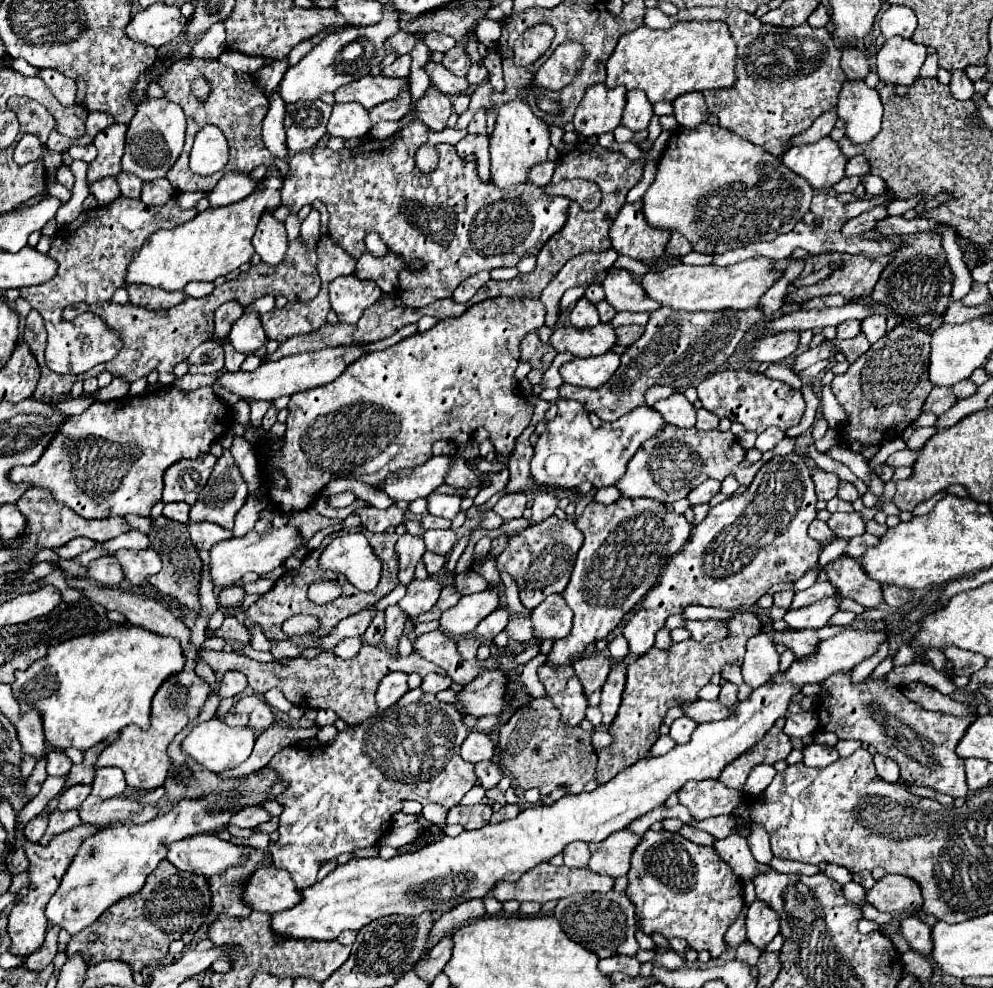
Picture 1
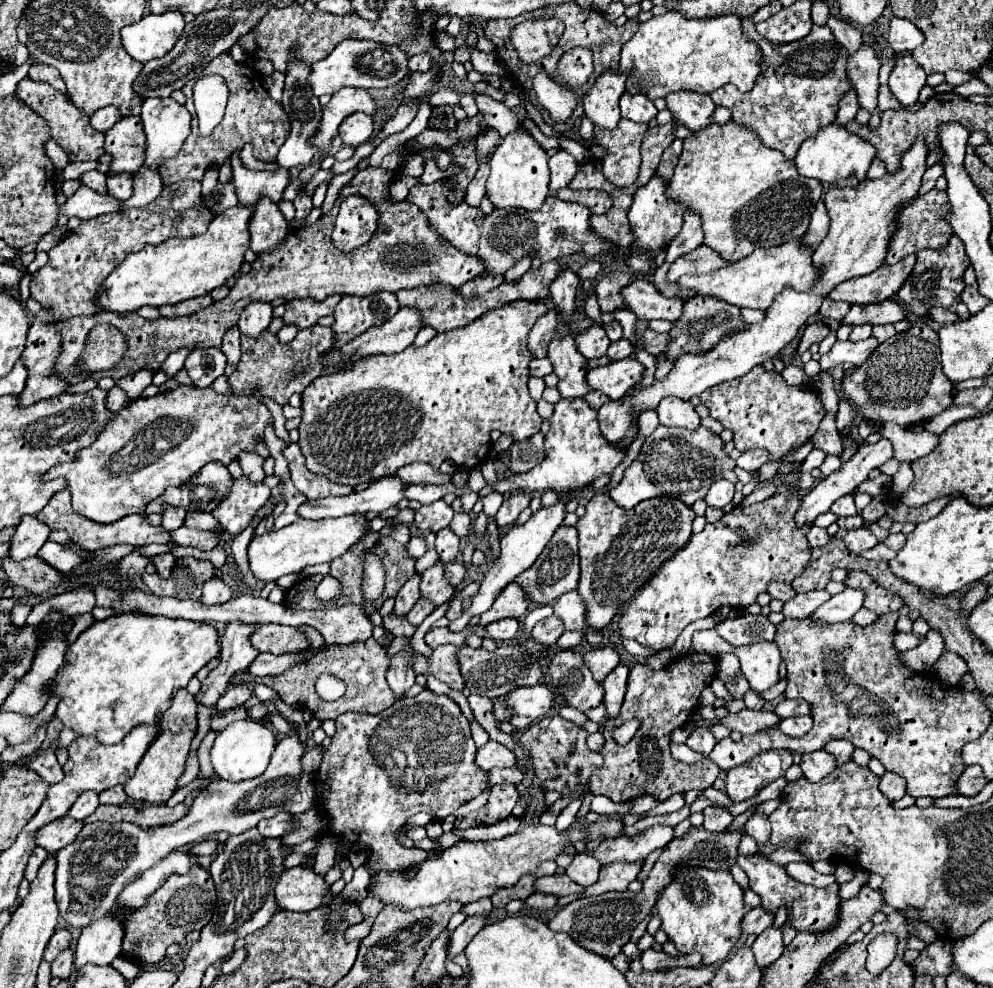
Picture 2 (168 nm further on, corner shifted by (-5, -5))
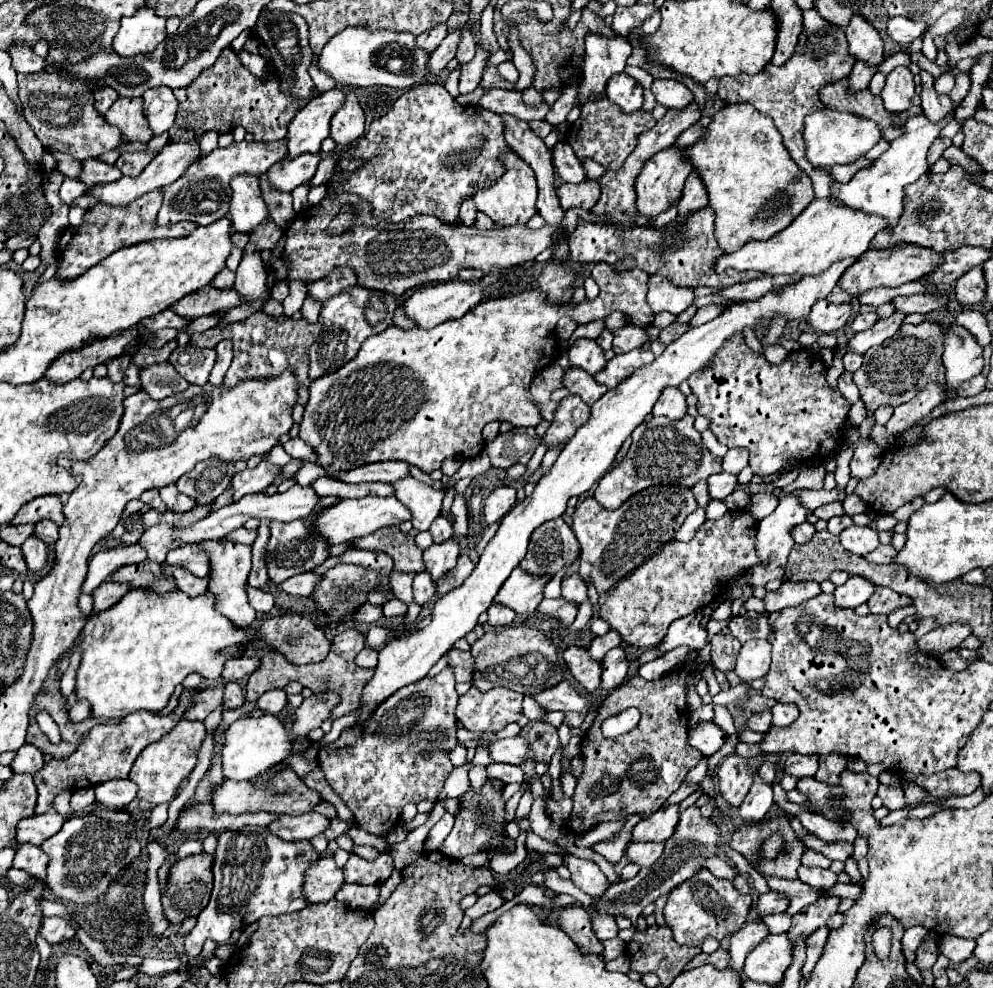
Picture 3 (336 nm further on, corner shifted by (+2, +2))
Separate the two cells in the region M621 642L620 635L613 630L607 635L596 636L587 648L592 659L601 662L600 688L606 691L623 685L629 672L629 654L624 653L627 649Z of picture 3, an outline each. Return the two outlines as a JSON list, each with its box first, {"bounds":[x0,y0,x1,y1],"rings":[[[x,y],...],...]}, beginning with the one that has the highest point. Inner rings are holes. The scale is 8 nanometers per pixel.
[{"bounds":[587,630,622,662],"rings":[[[616,630],[610,631],[607,635],[596,636],[587,648],[588,654],[595,659],[595,661],[602,662],[608,651],[612,648],[621,646],[622,640]]]},{"bounds":[600,646,629,691],"rings":[[[618,646],[608,651],[601,662],[601,683],[600,688],[606,691],[613,691],[623,685],[628,675],[629,654],[626,655],[624,646]]]}]

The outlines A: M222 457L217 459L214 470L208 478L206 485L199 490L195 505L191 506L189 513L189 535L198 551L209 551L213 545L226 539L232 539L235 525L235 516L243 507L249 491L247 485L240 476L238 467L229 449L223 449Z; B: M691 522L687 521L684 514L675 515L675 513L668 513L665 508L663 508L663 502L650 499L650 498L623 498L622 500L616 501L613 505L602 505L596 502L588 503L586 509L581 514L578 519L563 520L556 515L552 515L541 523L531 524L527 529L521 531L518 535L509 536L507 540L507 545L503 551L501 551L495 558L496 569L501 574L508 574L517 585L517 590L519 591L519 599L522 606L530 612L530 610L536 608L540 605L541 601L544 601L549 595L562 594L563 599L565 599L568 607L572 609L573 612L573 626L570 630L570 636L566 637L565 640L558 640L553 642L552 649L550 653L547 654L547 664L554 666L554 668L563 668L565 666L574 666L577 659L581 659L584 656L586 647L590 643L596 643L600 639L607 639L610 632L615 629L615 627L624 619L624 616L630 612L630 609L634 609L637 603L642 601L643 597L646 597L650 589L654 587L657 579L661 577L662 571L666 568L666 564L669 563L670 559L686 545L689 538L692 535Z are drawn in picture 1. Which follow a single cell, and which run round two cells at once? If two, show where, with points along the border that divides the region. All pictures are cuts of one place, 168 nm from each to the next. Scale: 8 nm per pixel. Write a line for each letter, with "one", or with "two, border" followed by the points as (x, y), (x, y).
A: two, border (189, 523), (191, 521), (206, 521), (230, 530)
B: two, border (574, 519), (575, 526), (583, 534), (583, 540), (576, 553), (568, 582), (562, 593)

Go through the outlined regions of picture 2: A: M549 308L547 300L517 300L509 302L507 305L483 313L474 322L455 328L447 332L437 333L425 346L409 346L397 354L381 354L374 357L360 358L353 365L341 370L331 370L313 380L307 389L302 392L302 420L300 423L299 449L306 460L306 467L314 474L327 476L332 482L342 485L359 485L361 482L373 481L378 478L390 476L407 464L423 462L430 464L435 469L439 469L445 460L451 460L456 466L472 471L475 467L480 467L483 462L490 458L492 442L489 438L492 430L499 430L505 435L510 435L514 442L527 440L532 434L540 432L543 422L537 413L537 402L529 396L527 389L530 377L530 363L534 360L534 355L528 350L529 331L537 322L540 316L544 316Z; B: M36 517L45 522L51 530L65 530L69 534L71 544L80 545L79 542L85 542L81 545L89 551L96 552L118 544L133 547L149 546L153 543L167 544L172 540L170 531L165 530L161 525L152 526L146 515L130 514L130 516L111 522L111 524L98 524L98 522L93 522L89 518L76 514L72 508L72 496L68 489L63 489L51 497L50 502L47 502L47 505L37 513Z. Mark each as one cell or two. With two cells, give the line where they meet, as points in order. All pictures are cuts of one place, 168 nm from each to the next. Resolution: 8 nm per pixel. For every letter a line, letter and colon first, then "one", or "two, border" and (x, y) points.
A: one
B: one

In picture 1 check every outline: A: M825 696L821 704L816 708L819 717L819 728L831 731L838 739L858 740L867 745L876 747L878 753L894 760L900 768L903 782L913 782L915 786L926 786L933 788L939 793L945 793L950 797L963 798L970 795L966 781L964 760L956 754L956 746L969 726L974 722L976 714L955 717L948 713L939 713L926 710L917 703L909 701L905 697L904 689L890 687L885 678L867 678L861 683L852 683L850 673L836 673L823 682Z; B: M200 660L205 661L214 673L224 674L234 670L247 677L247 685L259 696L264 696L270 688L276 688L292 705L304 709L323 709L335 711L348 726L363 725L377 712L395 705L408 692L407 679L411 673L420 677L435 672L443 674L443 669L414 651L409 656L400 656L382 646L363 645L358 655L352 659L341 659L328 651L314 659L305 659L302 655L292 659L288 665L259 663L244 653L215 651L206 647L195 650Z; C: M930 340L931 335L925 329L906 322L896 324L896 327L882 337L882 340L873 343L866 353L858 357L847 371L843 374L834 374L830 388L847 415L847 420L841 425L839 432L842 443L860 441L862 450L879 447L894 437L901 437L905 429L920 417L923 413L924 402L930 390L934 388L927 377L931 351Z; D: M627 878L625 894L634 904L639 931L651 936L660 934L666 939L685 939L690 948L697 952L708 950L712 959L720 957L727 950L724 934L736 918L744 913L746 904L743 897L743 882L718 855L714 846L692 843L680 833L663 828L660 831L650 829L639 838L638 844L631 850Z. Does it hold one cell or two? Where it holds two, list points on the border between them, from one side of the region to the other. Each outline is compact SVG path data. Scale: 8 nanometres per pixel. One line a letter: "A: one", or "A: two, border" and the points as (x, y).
A: one
B: two, border (408, 674), (402, 671), (391, 671), (379, 681), (374, 693), (375, 705), (378, 711)
C: one
D: one

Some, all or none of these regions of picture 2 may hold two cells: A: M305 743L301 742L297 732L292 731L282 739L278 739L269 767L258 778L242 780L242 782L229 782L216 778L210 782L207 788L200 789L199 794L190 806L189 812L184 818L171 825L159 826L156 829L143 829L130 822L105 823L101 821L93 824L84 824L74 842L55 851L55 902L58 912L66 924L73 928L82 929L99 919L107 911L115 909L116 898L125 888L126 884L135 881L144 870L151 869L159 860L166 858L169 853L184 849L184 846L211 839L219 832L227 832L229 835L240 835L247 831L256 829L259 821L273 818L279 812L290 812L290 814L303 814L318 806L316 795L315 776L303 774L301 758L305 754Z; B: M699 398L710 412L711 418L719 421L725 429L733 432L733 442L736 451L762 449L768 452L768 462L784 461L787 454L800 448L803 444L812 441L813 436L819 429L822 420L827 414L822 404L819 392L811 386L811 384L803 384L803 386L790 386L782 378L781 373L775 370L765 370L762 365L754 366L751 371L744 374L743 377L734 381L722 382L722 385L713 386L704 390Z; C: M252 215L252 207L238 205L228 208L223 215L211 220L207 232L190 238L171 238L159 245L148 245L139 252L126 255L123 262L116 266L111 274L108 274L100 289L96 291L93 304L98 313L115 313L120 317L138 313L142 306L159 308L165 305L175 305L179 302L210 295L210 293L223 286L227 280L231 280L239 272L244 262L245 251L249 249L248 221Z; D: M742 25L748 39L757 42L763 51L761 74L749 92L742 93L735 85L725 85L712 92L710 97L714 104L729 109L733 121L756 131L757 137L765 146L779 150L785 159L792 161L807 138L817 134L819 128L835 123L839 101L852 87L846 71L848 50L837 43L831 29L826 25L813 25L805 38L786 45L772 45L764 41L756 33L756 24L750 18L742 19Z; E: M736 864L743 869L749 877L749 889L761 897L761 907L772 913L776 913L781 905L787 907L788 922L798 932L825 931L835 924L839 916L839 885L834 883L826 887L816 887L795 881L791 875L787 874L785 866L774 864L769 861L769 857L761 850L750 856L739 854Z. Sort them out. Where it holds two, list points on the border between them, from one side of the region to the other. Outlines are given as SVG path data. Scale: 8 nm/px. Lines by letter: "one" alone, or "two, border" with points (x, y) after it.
A: one
B: one
C: one
D: one
E: one

